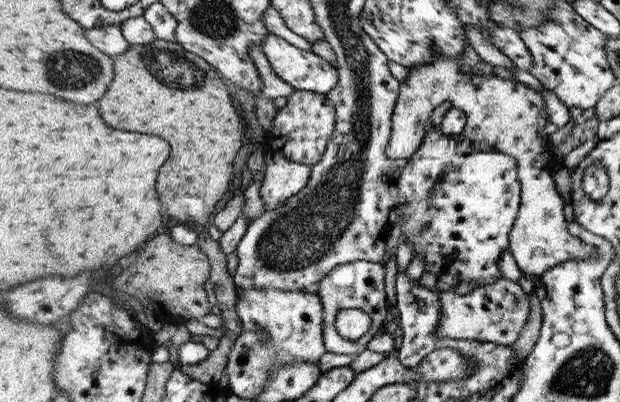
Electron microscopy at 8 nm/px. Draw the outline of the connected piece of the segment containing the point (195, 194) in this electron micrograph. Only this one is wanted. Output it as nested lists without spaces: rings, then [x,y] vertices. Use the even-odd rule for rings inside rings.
[[[158,38],[147,44],[133,45],[126,55],[116,59],[116,81],[112,83],[110,93],[100,101],[100,109],[112,127],[164,135],[172,143],[172,159],[160,173],[160,199],[164,199],[164,205],[168,207],[166,213],[172,220],[181,223],[195,221],[197,244],[210,259],[209,282],[223,319],[219,346],[202,363],[186,365],[179,357],[174,367],[204,383],[219,382],[243,323],[236,311],[233,275],[226,268],[226,255],[219,242],[210,237],[208,221],[214,205],[217,205],[216,201],[225,197],[224,193],[232,183],[232,161],[242,147],[245,125],[242,125],[242,117],[232,105],[230,93],[224,85],[226,80],[219,70],[196,53],[188,51],[180,42]],[[208,79],[220,79],[220,83],[208,83]]]

